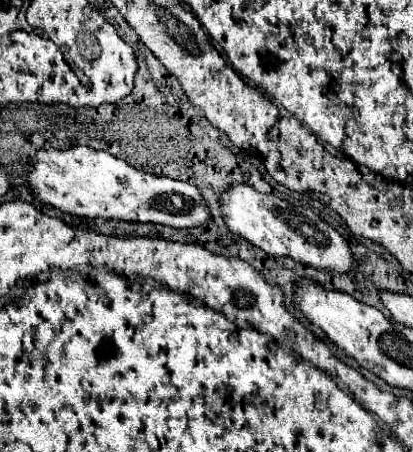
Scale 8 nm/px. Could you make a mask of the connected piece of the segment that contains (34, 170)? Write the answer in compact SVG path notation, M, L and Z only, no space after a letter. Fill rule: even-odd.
M73 147L67 151L37 151L27 171L27 183L33 195L59 211L77 217L103 217L135 223L157 223L175 229L199 227L211 219L201 191L185 181L137 171L123 159L91 147Z

